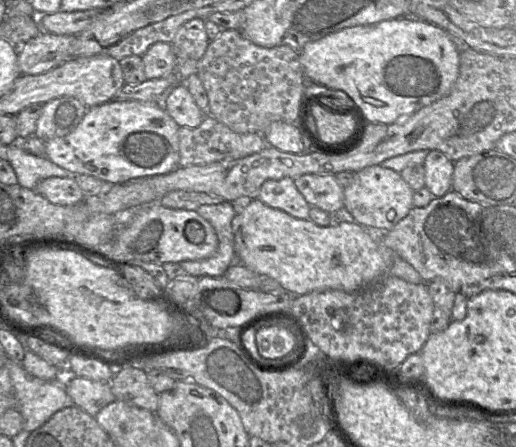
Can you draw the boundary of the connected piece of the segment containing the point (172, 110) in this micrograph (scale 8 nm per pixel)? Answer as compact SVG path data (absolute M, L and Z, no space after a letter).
M185 84L171 90L166 99L166 112L179 127L197 128L205 118Z

